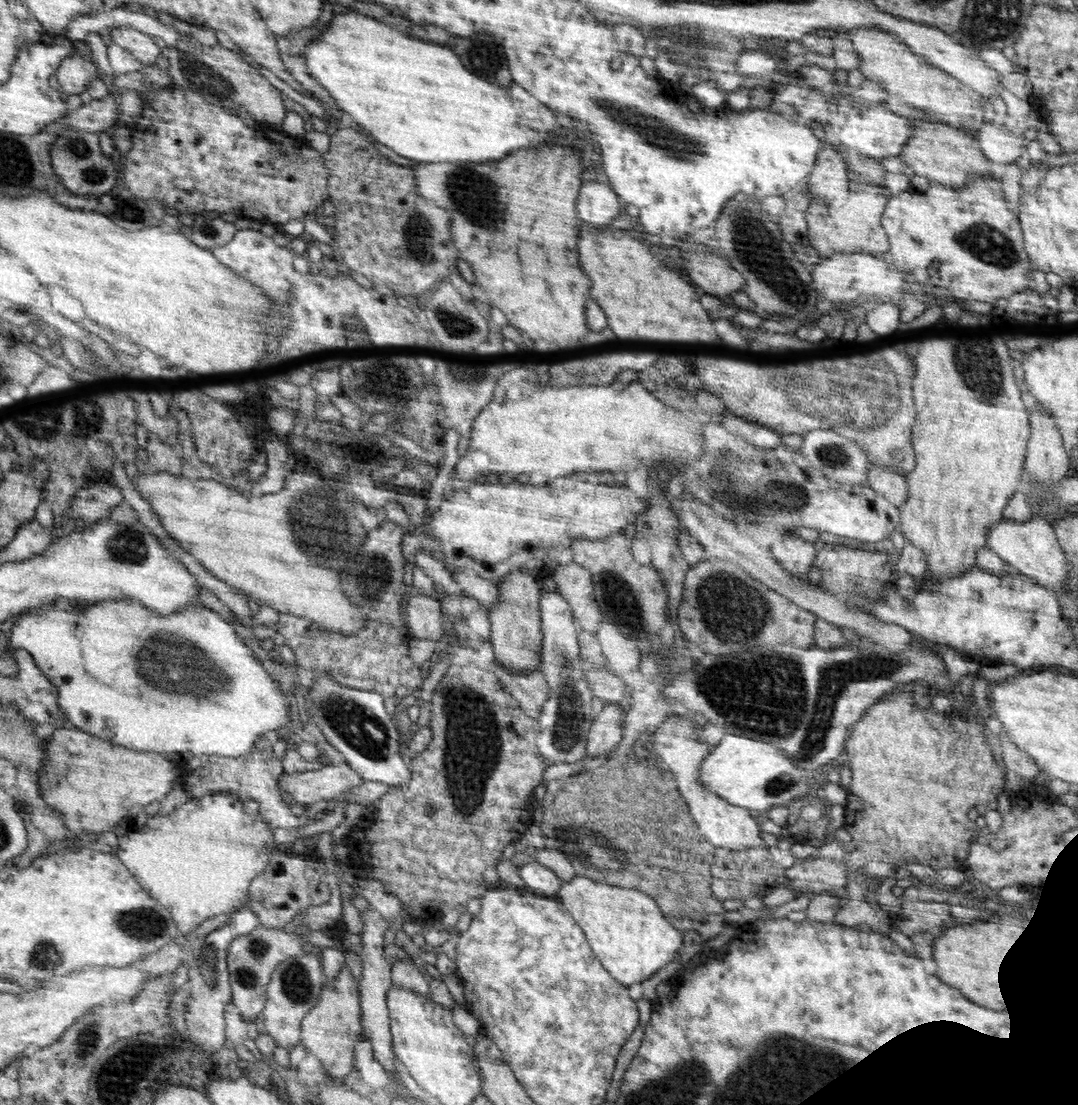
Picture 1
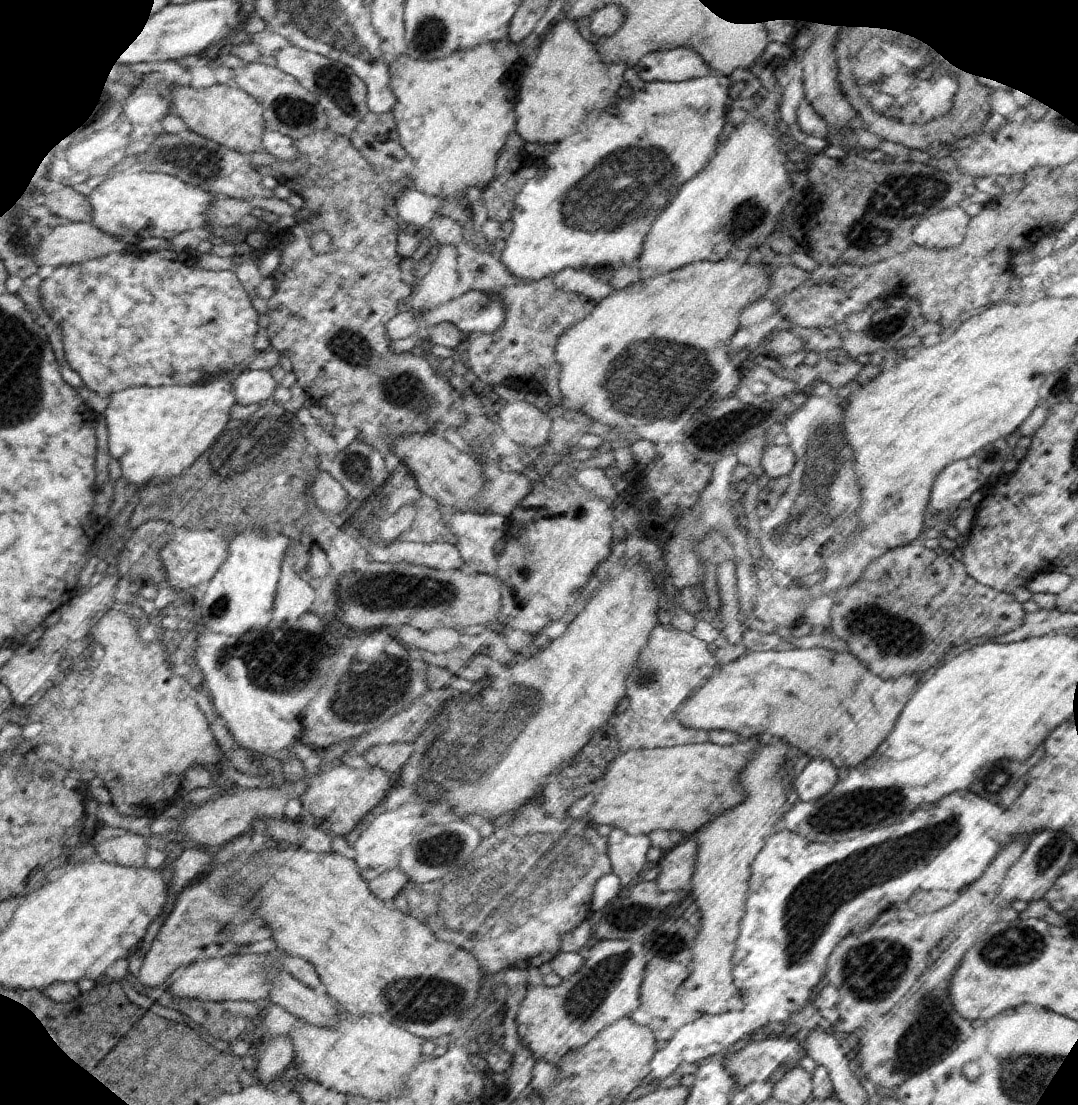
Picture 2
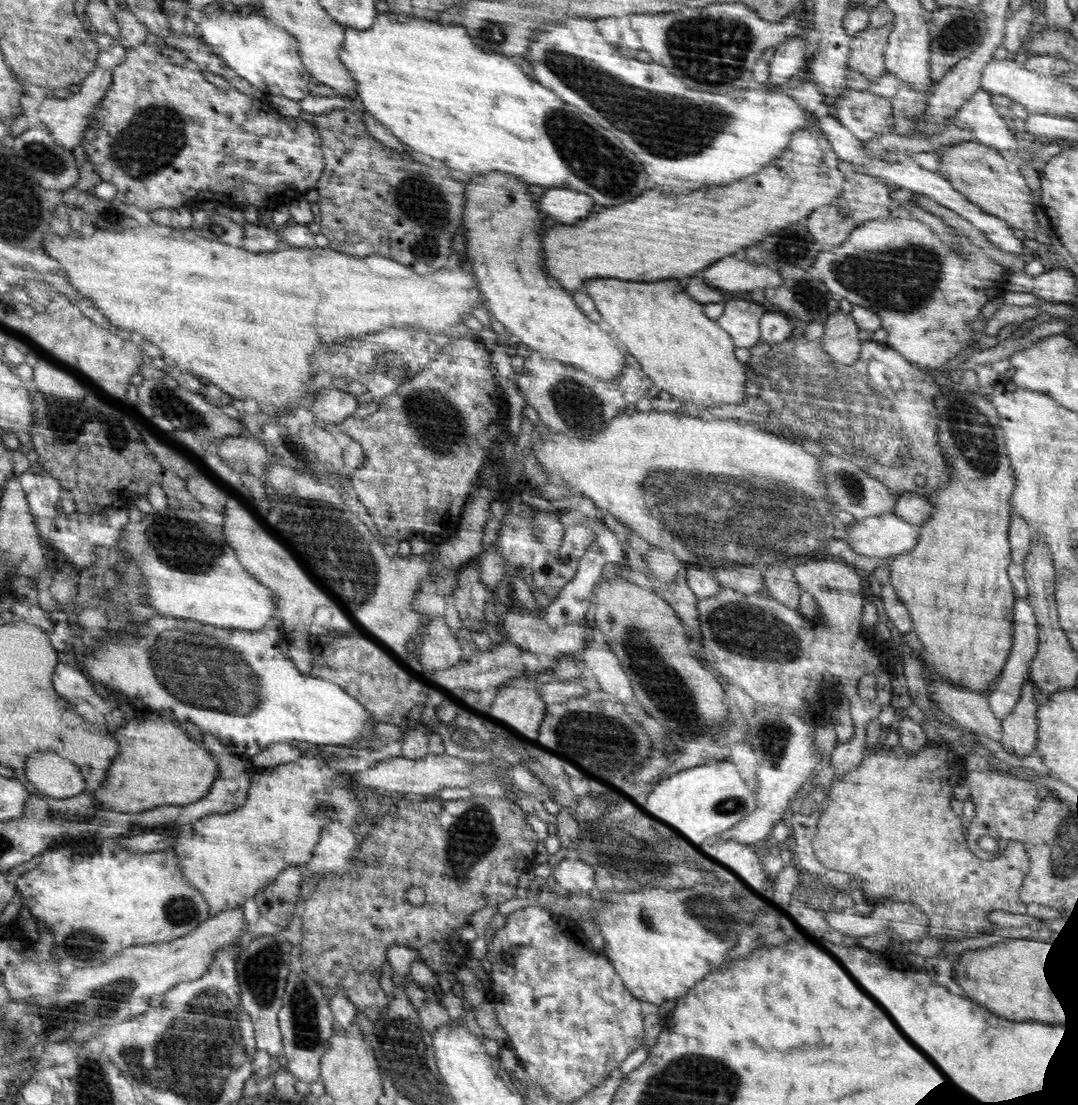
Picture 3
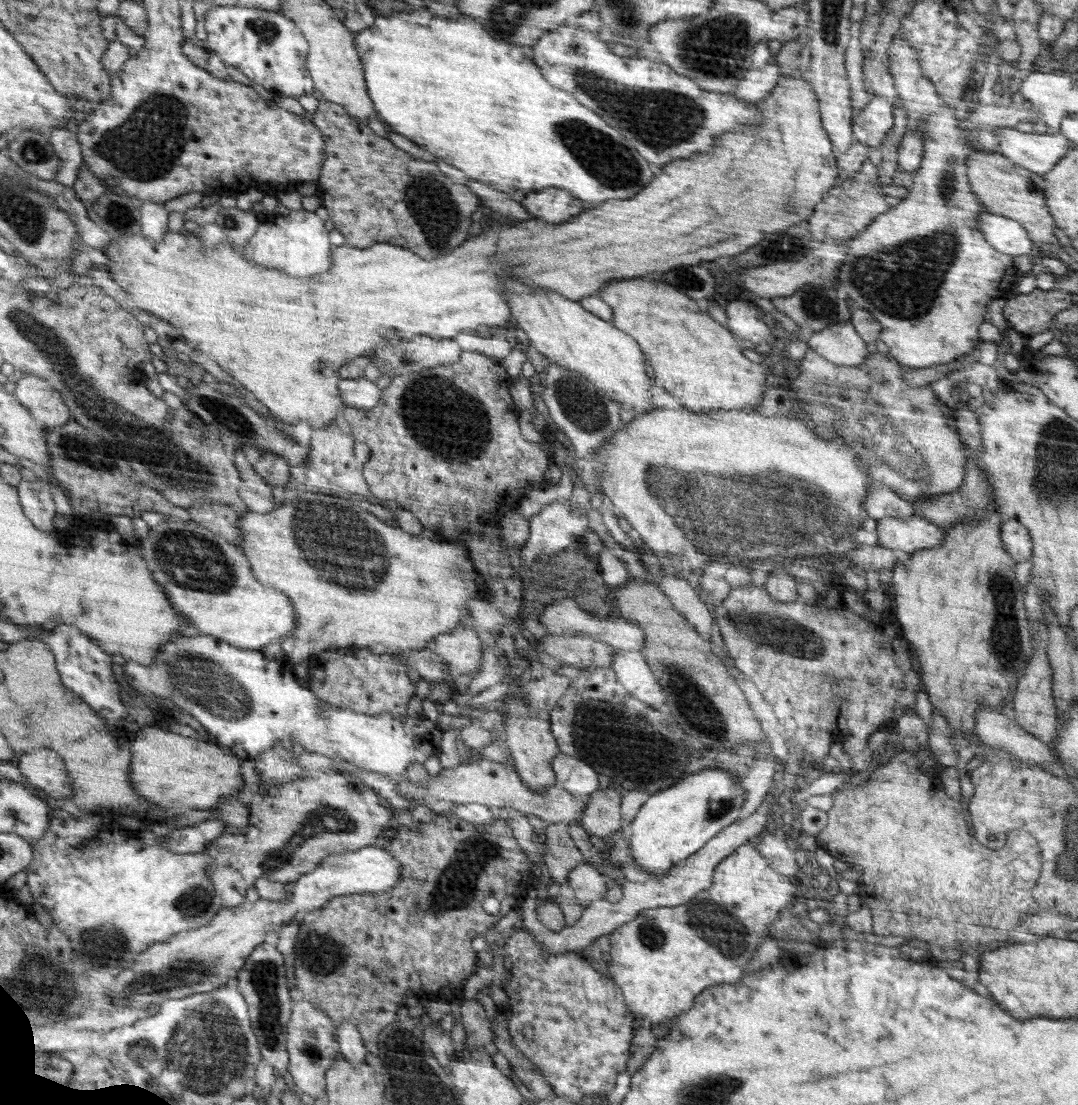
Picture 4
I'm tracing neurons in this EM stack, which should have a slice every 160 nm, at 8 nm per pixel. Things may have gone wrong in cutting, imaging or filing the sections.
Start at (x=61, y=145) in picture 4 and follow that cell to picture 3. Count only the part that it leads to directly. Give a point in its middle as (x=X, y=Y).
(x=69, y=118)

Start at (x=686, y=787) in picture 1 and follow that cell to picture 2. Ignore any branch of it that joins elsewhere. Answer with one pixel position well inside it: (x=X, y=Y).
(x=188, y=559)

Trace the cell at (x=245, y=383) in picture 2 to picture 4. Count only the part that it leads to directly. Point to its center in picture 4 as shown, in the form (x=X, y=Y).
(x=590, y=884)

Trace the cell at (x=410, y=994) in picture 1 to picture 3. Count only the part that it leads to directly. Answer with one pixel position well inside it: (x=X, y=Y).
(x=485, y=1096)

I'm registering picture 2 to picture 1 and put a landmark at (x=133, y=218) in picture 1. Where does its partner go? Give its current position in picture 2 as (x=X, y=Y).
(x=1050, y=395)

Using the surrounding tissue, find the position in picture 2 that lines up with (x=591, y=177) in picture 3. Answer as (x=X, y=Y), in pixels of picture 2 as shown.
(x=830, y=801)

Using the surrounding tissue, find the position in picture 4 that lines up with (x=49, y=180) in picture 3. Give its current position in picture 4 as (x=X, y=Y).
(x=55, y=173)

